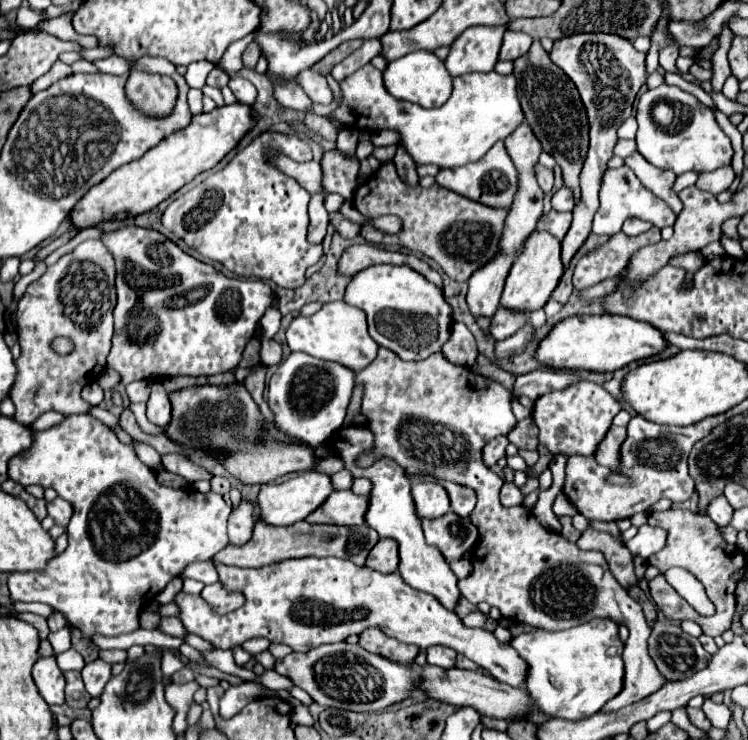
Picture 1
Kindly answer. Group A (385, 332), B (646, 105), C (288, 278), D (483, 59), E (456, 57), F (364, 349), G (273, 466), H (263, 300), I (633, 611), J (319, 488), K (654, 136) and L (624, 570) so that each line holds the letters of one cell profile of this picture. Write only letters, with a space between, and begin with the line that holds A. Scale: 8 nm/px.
A
B K
C
D E
F
G
H
I
J
L

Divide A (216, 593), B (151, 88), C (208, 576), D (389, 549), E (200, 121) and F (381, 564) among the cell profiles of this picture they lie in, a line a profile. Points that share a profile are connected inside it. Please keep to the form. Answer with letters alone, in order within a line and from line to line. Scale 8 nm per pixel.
A
B
C
D F
E

